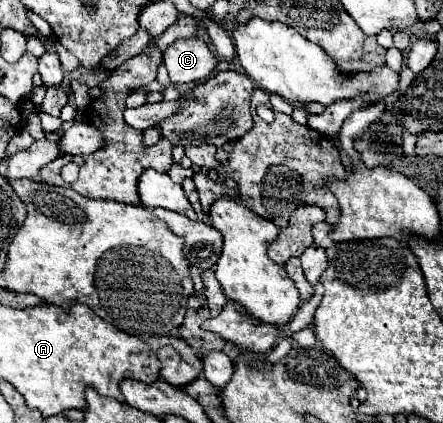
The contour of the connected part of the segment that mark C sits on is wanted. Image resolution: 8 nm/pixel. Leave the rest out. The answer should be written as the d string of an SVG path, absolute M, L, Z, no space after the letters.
M179 38L163 52L163 64L173 84L197 84L215 70L217 58L205 40Z

